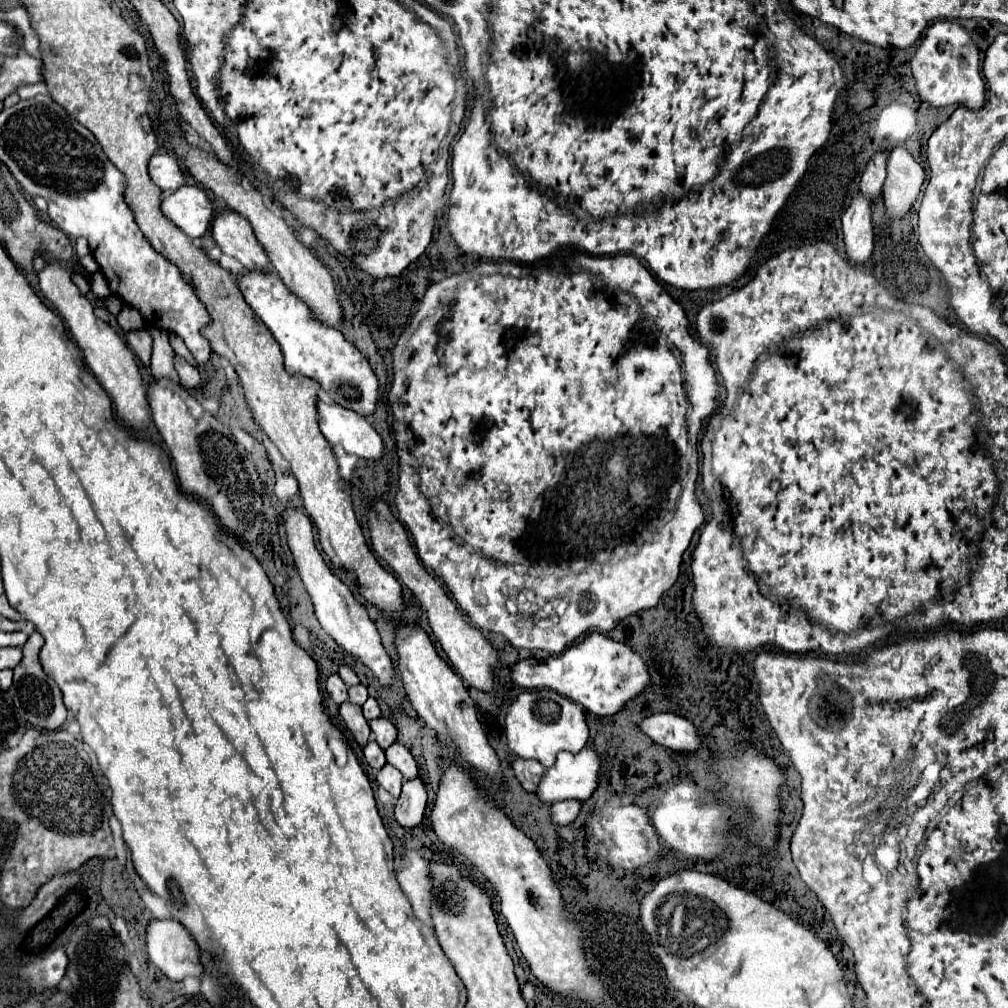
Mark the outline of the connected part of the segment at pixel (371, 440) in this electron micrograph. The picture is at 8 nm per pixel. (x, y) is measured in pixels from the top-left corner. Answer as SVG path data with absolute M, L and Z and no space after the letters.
M318 400L318 426L330 444L340 444L348 454L356 454L366 460L382 456L382 438L372 424L340 404L326 404Z

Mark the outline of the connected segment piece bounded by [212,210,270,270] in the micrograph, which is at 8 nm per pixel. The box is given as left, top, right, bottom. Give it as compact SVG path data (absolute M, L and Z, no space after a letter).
M222 210L212 218L212 238L224 254L236 258L246 270L266 270L270 266L248 222L232 210Z

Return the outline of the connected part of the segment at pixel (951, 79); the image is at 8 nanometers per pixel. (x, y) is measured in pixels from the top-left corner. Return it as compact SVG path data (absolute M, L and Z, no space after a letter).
M948 20L934 22L926 30L910 66L916 80L918 96L930 106L940 108L950 104L962 104L970 110L976 110L984 104L984 80L980 76L978 48L960 24Z

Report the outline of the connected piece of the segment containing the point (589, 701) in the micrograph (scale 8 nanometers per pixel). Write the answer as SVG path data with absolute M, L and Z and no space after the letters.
M600 632L588 634L582 644L570 646L560 656L548 656L544 662L528 658L516 662L510 672L512 682L522 688L550 688L564 698L582 704L596 716L612 716L624 708L624 704L636 698L650 682L646 664L640 654L622 642L610 640Z

